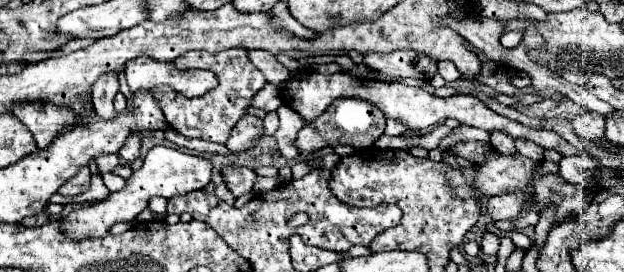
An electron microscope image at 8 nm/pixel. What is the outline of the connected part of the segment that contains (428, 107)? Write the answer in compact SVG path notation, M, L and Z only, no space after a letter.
M297 72L297 88L293 88L293 76L287 78L281 84L283 90L283 98L285 98L285 106L293 108L305 122L315 120L319 114L323 114L337 98L359 98L365 100L373 106L377 106L387 118L399 120L407 126L407 130L423 130L429 128L437 122L443 122L447 118L455 118L465 126L475 126L475 128L483 128L483 130L501 130L505 134L509 134L515 140L533 140L535 144L539 144L545 150L557 150L561 156L573 156L579 154L579 150L569 144L567 140L563 140L557 132L553 130L545 130L545 128L529 128L521 122L515 122L511 118L505 118L501 114L495 114L493 110L489 110L481 100L477 100L475 96L469 94L457 94L457 96L449 96L449 98L437 98L421 88L413 88L401 82L383 82L383 80L367 80L367 78L355 78L347 72L339 72L339 74L319 74L319 72L309 72L309 76L305 72Z

